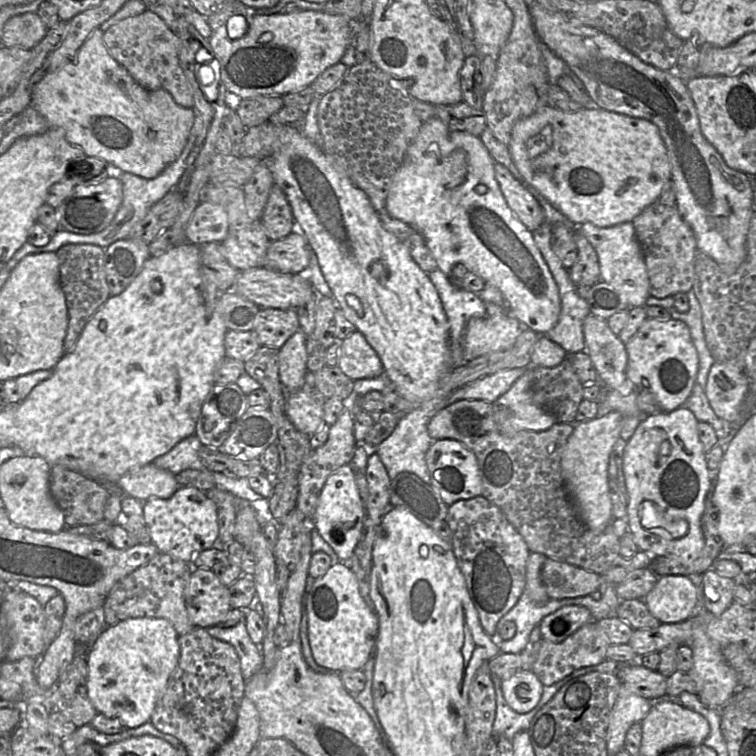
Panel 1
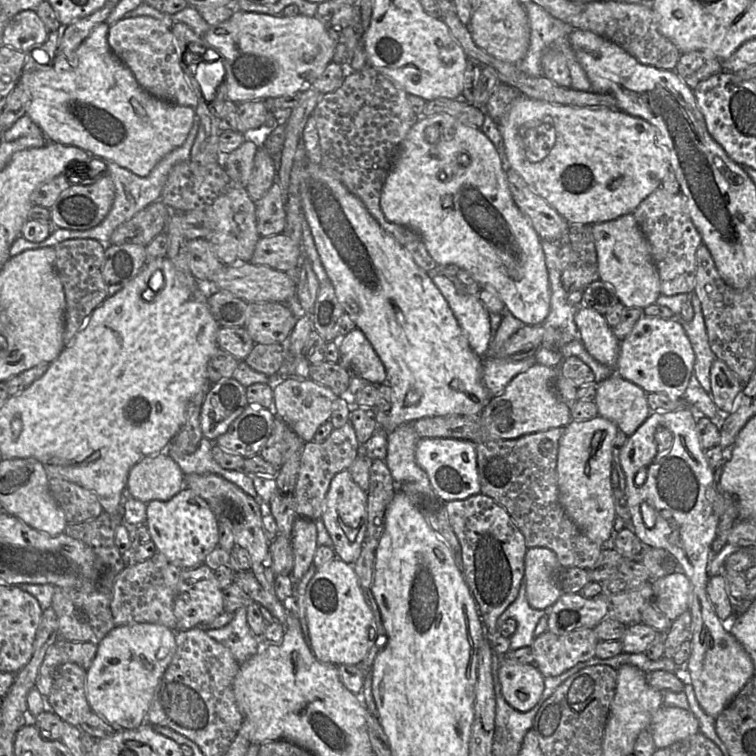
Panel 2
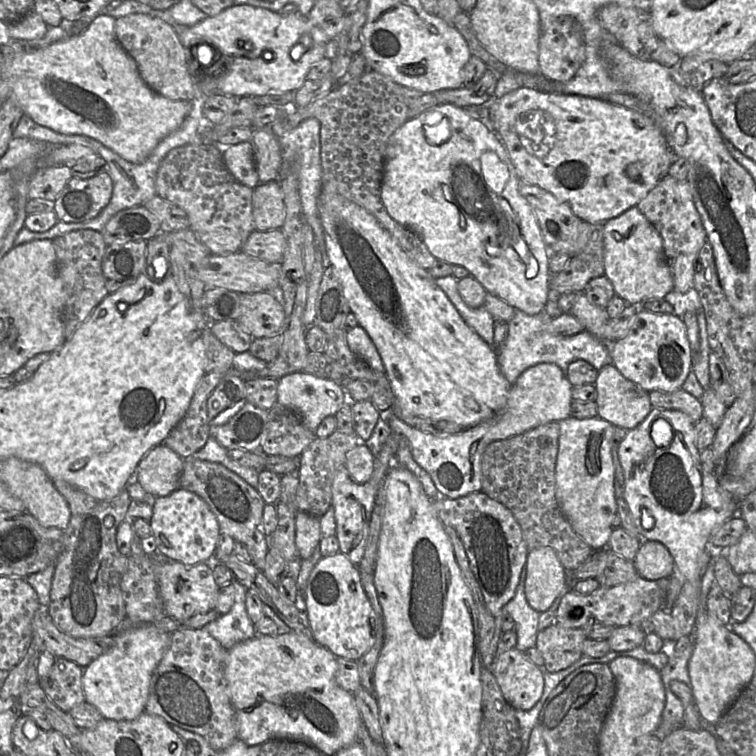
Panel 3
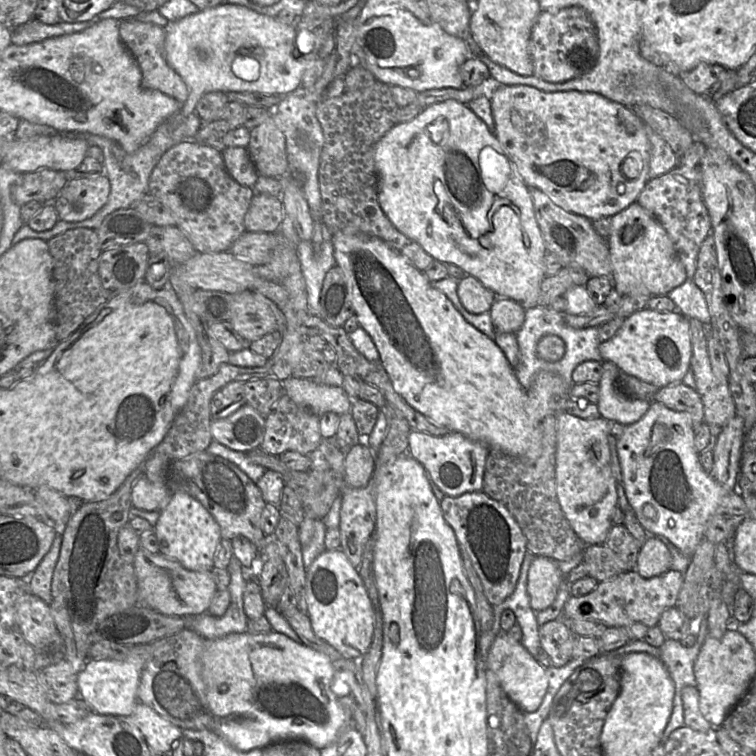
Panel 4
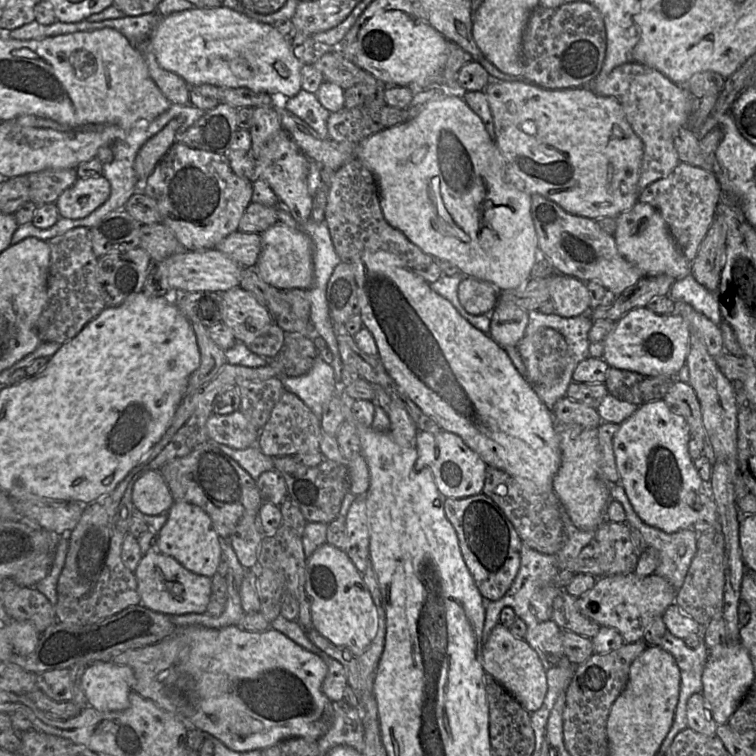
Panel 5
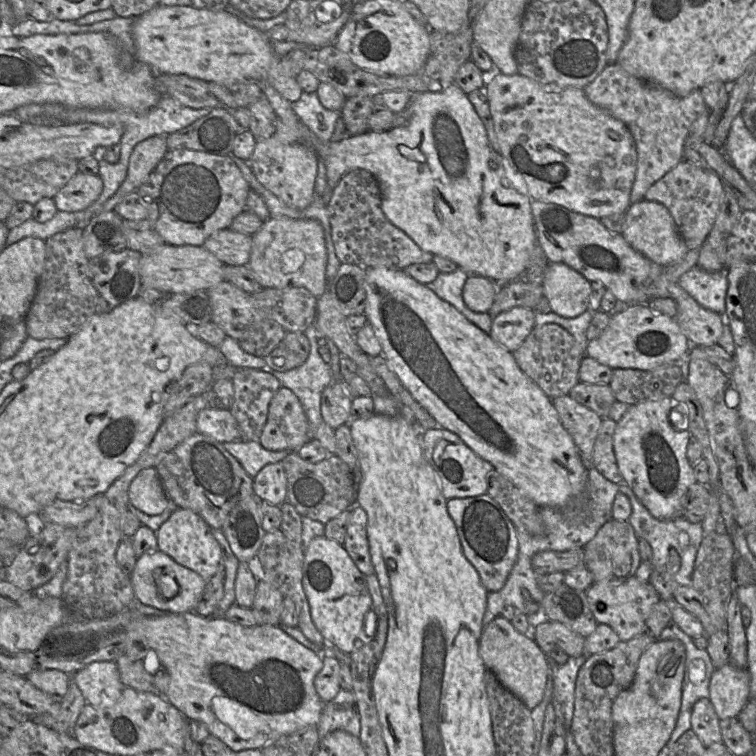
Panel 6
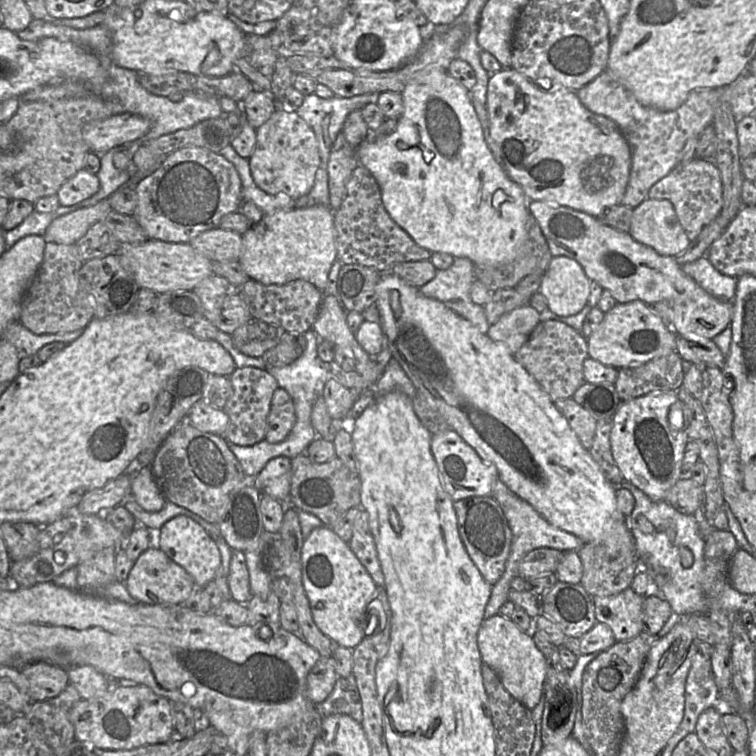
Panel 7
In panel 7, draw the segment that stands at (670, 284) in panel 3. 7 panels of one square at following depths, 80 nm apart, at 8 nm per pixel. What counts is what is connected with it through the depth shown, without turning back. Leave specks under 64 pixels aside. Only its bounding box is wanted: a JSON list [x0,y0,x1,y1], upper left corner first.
[629,198,691,257]

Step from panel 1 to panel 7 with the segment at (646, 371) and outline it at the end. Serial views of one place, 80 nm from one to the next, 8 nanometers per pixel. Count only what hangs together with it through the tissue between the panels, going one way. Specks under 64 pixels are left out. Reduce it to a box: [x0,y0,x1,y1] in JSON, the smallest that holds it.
[587,300,677,369]

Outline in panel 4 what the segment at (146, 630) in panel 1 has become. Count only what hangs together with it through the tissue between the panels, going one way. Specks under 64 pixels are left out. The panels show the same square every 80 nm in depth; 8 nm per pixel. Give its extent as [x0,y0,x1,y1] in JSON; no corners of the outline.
[78,644,149,715]

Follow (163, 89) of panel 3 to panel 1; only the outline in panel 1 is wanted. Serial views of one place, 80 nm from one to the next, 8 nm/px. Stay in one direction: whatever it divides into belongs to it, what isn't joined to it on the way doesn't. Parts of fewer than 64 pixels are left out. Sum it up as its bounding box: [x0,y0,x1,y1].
[103,10,193,108]

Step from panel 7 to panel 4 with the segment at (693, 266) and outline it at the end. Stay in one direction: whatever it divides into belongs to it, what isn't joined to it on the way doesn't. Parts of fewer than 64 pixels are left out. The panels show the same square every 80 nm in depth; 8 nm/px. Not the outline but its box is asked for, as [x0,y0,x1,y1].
[667,280,710,323]

